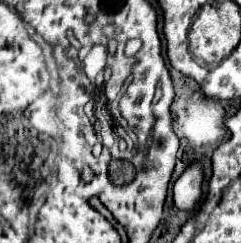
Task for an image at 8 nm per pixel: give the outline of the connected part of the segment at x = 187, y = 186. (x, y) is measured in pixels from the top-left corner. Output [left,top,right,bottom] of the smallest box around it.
[174,163,202,211]

